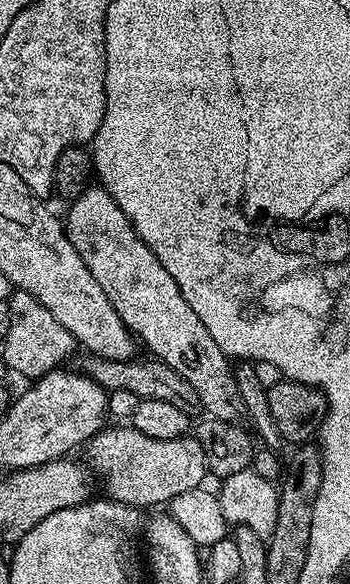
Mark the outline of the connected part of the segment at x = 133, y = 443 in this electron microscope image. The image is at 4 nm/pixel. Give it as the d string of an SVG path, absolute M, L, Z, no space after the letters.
M109 425L89 440L83 454L100 486L101 483L105 486L104 494L128 507L146 509L157 507L160 503L168 505L175 497L179 497L179 493L200 487L206 482L204 479L207 479L203 445L199 445L192 434L175 437L171 441L159 441L139 433L139 429L131 425Z

